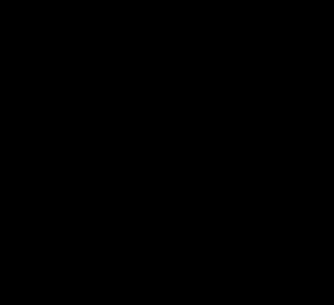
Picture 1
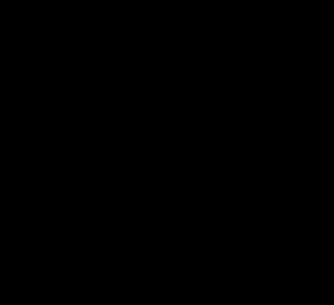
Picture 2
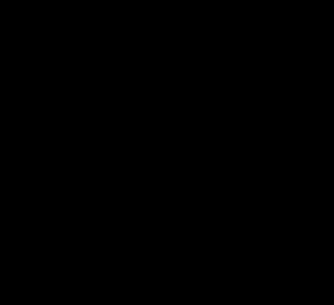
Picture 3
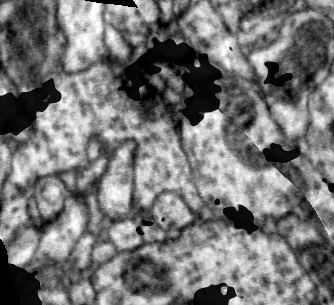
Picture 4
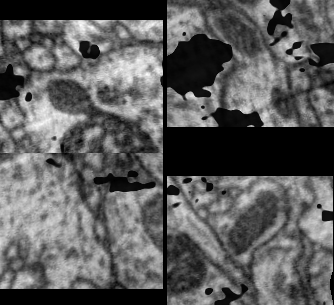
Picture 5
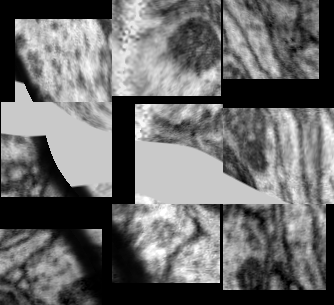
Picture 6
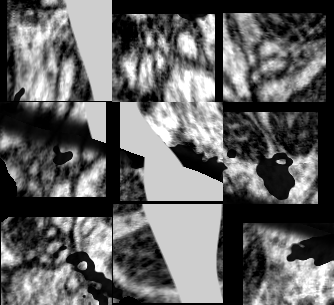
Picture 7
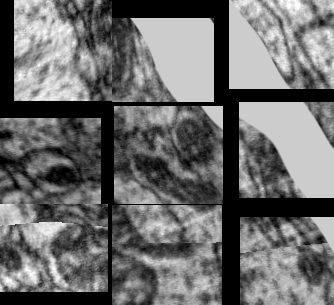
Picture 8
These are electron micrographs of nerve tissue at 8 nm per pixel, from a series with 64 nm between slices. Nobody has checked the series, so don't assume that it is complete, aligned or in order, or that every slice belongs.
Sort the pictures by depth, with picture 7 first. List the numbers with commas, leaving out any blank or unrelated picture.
7, 4, 5, 6, 8

